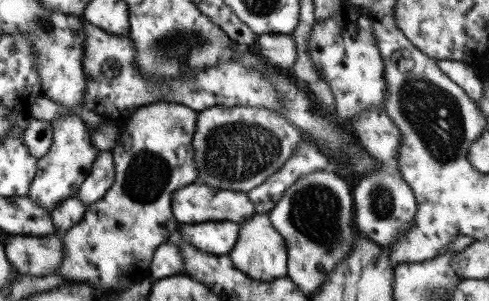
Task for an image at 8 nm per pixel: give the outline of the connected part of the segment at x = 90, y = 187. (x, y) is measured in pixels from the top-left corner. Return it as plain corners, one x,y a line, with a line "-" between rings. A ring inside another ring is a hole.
110,150
101,151
94,160
88,177
78,188
77,197
87,206
104,197
115,179
115,163

